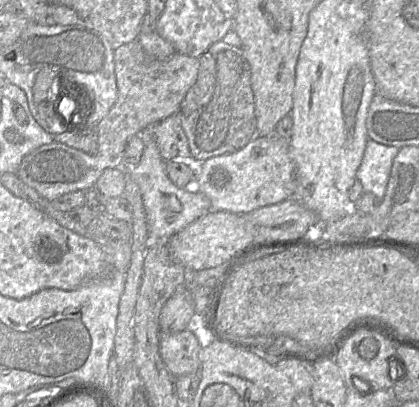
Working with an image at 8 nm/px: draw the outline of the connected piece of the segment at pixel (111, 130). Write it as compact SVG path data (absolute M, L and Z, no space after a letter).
M137 40L115 46L114 64L118 94L109 112L97 124L97 152L90 154L53 141L22 159L16 176L43 198L52 201L69 192L86 190L95 185L106 169L123 167L128 140L149 124L175 116L188 90L196 82L199 70L196 57L174 53L160 60L146 53Z

